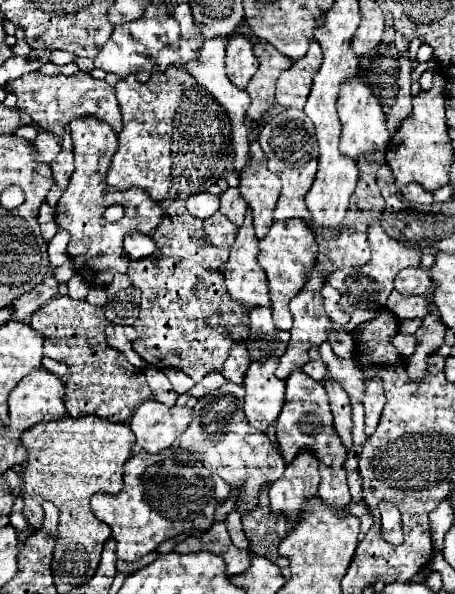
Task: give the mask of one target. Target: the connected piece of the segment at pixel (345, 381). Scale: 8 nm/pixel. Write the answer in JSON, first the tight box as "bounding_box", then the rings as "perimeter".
{"bounding_box":[319,342,365,398],"perimeter":[[[327,342],[319,346],[319,354],[327,366],[327,376],[335,378],[351,398],[363,398],[365,378],[363,378],[363,370],[359,370],[359,364],[353,362],[353,358],[347,358],[347,360],[335,358]]]}

